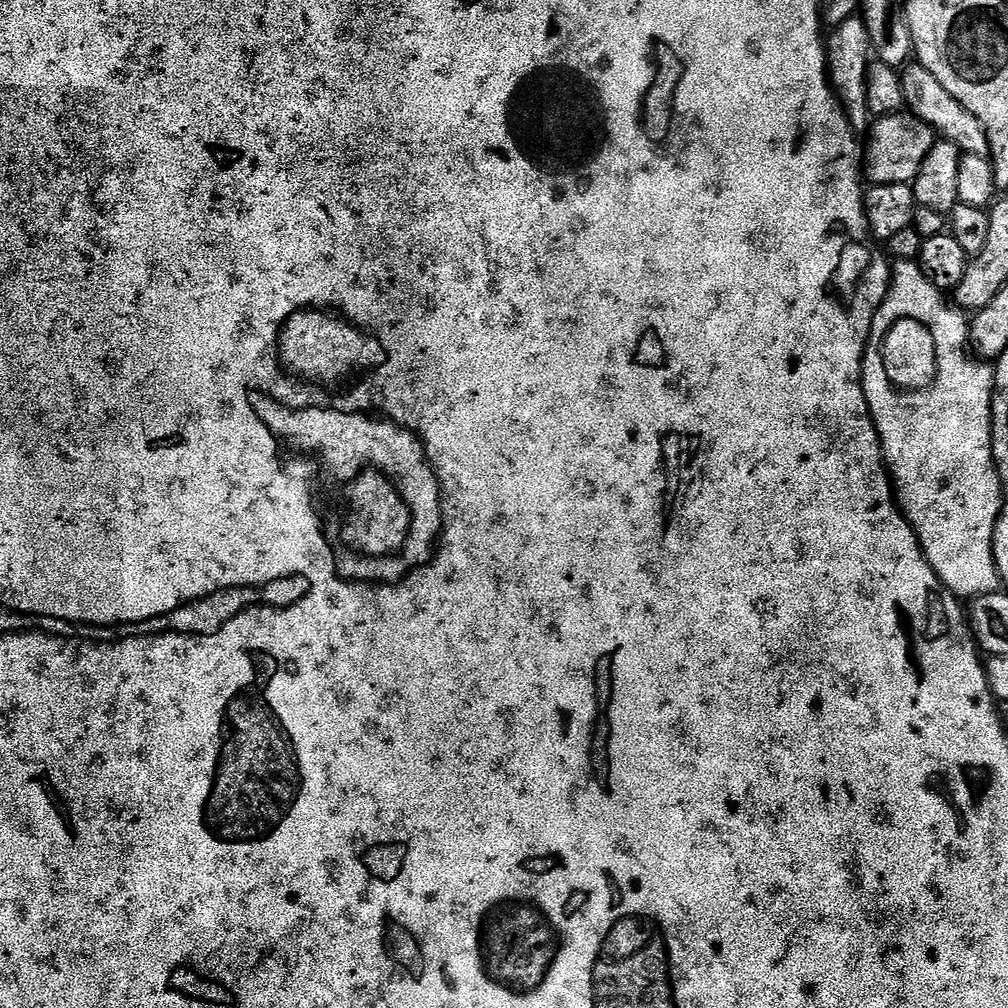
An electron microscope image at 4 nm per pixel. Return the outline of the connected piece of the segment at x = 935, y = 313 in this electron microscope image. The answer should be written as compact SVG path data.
M900 262L895 265L892 283L888 289L888 298L884 301L883 311L878 316L879 331L881 333L890 331L897 319L904 317L916 320L922 326L926 326L928 335L934 338L934 350L938 354L938 378L934 382L934 386L922 394L892 396L892 388L888 388L888 380L884 380L884 368L880 368L880 360L876 355L871 357L870 371L863 377L866 402L868 409L872 411L872 421L876 424L880 449L884 452L884 466L888 470L894 489L894 499L900 511L908 519L908 525L915 530L920 549L923 550L925 558L930 562L934 574L938 574L938 578L954 595L958 598L965 598L964 596L975 598L1001 591L1000 571L996 568L996 555L992 549L992 543L996 541L996 521L999 520L1002 509L1006 507L1006 500L1004 500L1006 490L1000 484L1000 470L997 468L995 460L992 459L992 391L996 388L996 373L991 363L973 358L968 351L969 317L961 309L953 306L945 293L939 292L934 286L934 282L930 282L930 278L926 278L926 274L922 274L919 263L916 262Z

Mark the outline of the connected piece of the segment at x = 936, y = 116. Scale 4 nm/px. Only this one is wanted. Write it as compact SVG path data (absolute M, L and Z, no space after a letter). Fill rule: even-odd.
M919 62L909 63L900 72L900 82L904 95L904 108L913 117L932 128L939 139L954 142L954 146L958 146L963 155L988 156L988 139L986 130L982 130L982 122L978 122L978 118L974 118L974 114L970 114L970 110L966 110L966 106L958 102L958 98L953 98L944 89L942 82L938 82L938 78L930 74L930 70L926 70Z

